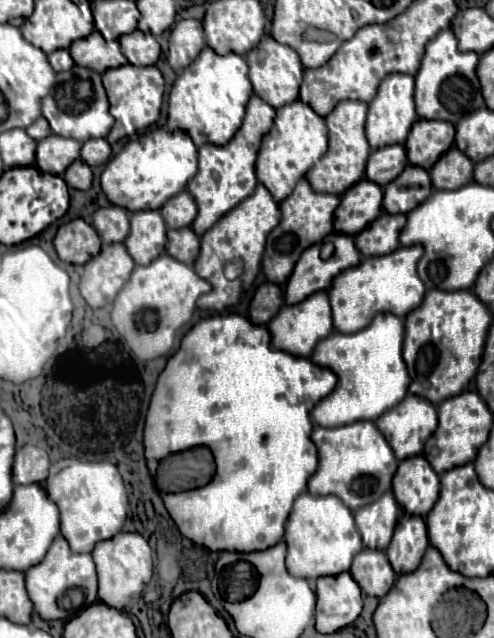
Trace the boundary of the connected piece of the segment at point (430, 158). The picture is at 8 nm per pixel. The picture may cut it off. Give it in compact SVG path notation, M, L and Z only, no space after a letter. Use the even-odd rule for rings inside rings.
M418 119L408 135L406 153L412 165L418 165L426 171L454 145L454 127L452 123L426 121Z

